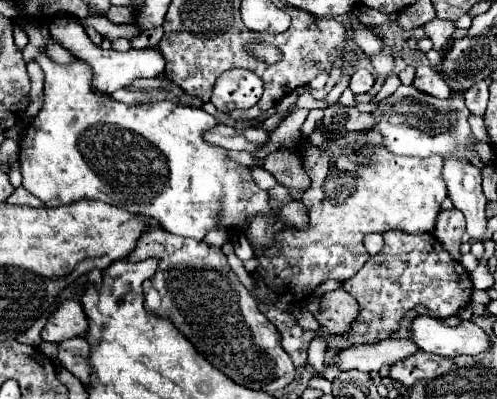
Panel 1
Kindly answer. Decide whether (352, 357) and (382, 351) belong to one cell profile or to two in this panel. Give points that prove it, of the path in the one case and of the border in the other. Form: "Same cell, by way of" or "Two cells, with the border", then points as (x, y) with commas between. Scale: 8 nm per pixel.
Same cell, by way of (367, 354)

